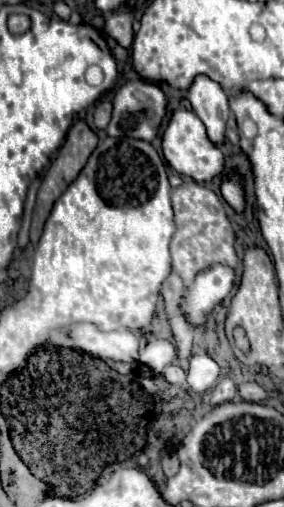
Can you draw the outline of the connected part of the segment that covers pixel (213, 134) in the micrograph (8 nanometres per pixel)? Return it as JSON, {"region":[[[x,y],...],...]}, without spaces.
{"region":[[[198,75],[188,89],[188,101],[192,103],[192,111],[202,119],[208,139],[216,145],[224,145],[224,129],[228,121],[228,97],[222,87],[208,79],[206,75]]]}

